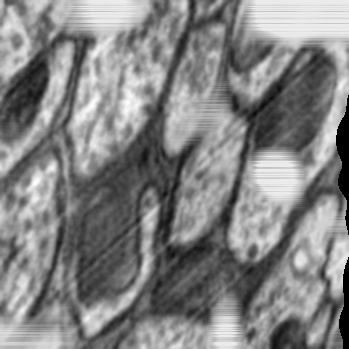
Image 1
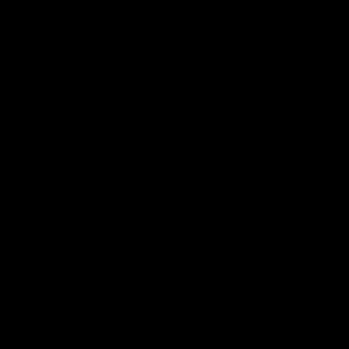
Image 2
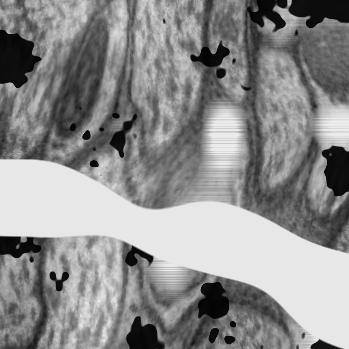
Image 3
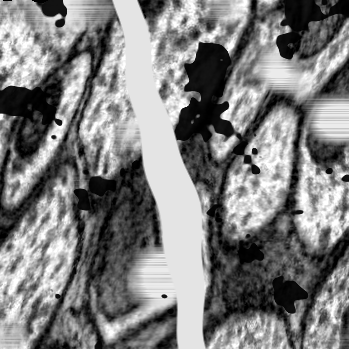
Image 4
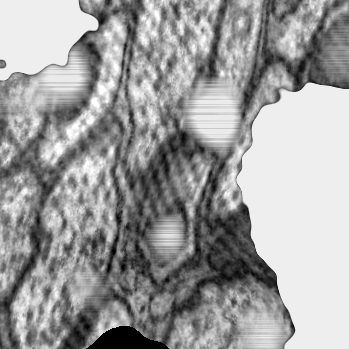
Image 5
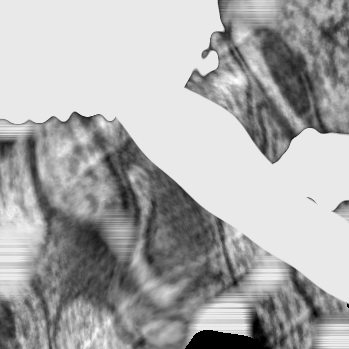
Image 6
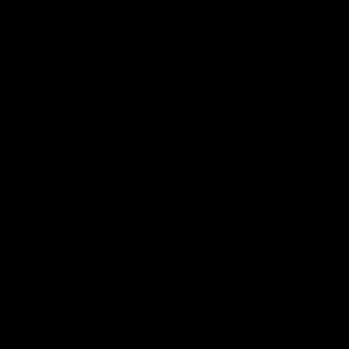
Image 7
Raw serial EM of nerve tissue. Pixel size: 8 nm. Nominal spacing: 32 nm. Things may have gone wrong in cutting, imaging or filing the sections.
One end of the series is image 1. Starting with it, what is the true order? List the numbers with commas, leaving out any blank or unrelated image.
1, 3, 4, 6, 5

